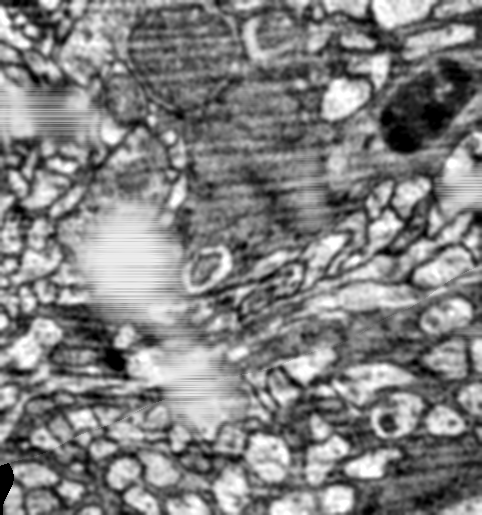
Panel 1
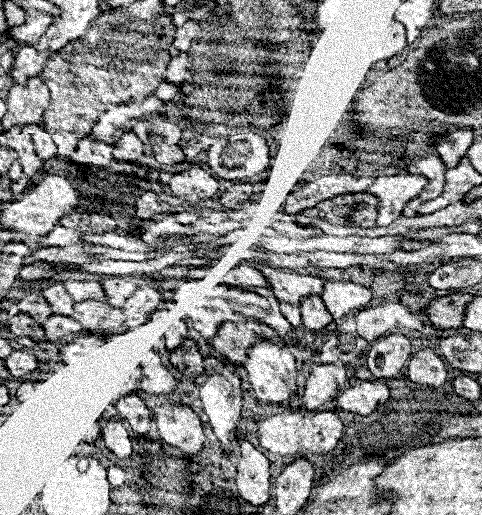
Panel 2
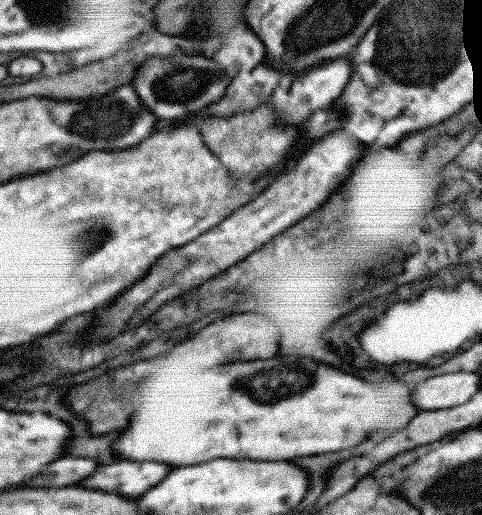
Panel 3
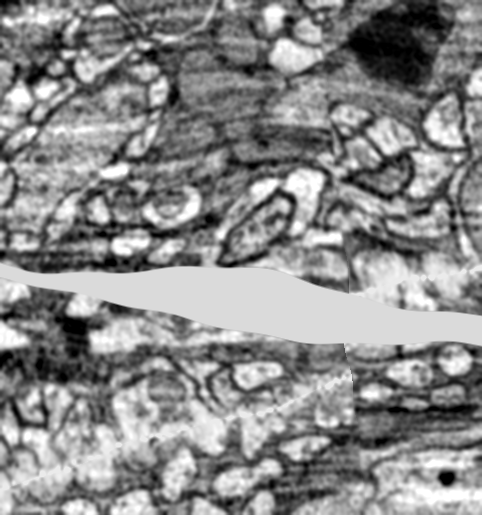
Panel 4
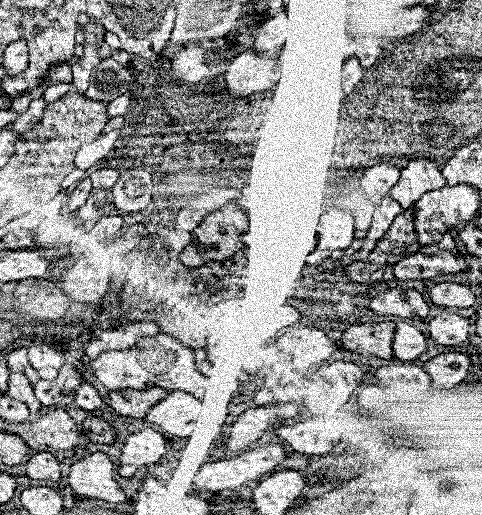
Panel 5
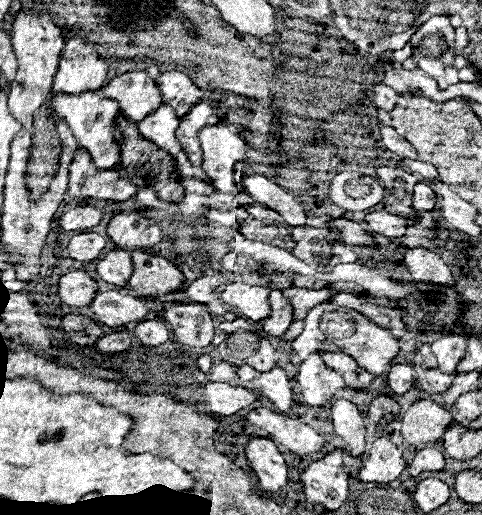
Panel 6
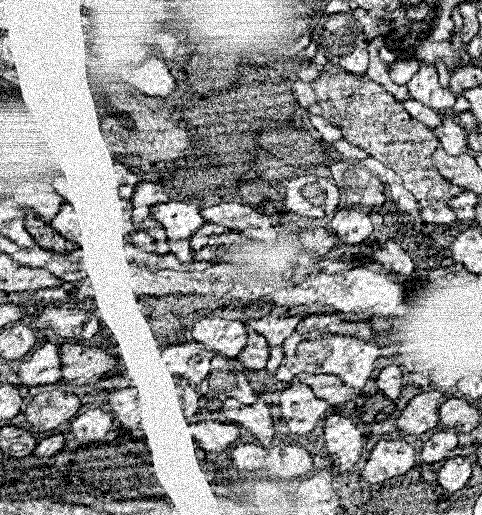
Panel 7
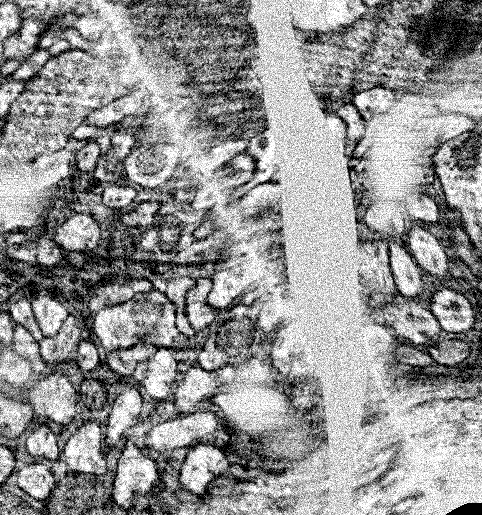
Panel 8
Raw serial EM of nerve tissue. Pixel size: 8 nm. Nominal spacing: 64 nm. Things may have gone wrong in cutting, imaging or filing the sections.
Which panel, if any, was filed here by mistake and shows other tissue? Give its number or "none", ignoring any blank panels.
3

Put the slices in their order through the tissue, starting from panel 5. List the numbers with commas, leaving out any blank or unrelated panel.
5, 8, 6, 4, 7, 1, 2

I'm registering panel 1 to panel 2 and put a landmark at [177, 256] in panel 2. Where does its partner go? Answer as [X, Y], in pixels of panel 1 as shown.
[156, 379]

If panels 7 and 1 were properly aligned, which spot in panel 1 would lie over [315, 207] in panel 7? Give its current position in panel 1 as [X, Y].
[202, 283]

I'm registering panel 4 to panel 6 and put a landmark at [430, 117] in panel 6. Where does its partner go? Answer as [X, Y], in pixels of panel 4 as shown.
[101, 119]

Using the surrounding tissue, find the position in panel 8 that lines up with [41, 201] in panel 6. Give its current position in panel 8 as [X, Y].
[460, 187]

